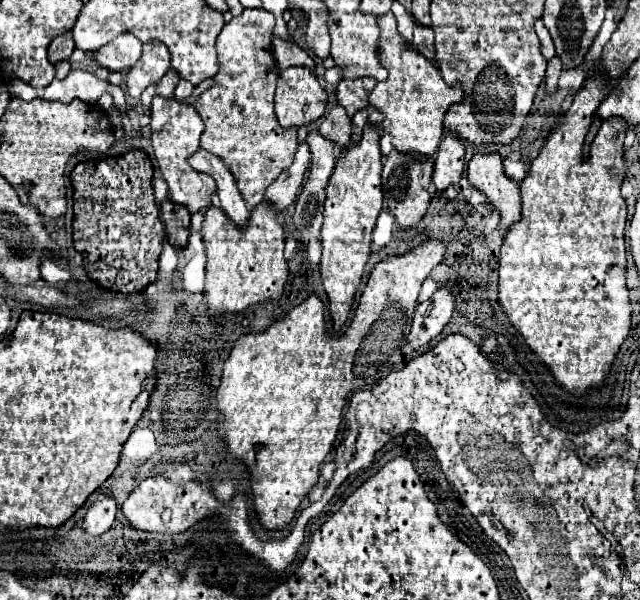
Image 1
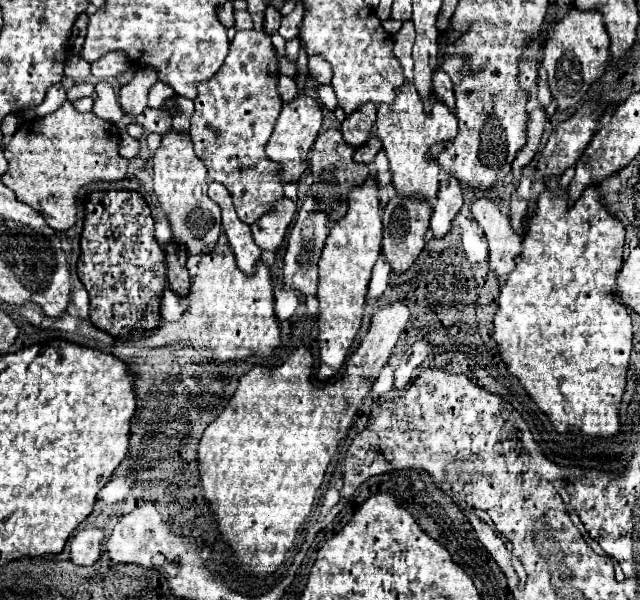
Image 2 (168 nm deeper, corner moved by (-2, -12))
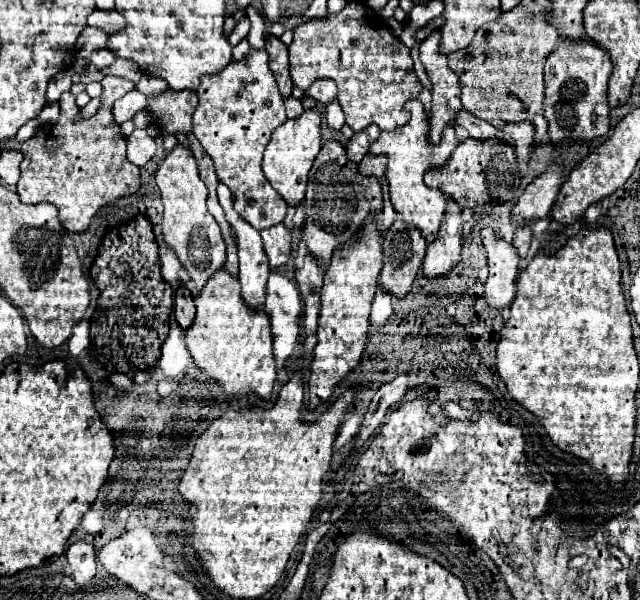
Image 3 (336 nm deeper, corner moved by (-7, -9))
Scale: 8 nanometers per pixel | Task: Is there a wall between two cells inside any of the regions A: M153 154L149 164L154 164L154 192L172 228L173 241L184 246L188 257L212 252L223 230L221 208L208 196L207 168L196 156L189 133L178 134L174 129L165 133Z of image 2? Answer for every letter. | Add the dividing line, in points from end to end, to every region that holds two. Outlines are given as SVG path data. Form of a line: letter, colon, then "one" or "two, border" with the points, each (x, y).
A: one

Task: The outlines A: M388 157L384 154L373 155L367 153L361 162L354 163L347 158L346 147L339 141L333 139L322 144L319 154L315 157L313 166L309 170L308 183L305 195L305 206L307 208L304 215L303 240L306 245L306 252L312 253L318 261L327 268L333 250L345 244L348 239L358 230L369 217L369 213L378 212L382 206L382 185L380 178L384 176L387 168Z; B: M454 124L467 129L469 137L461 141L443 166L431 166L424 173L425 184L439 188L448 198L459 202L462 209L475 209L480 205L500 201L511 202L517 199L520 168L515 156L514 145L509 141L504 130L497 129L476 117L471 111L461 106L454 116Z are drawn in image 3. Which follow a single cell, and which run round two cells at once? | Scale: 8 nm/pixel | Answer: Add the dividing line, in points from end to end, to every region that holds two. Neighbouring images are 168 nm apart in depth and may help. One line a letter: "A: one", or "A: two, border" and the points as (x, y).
A: two, border (359, 164), (358, 170), (362, 174), (373, 175), (379, 178)
B: two, border (469, 137), (473, 136), (481, 139), (496, 137), (508, 141)

